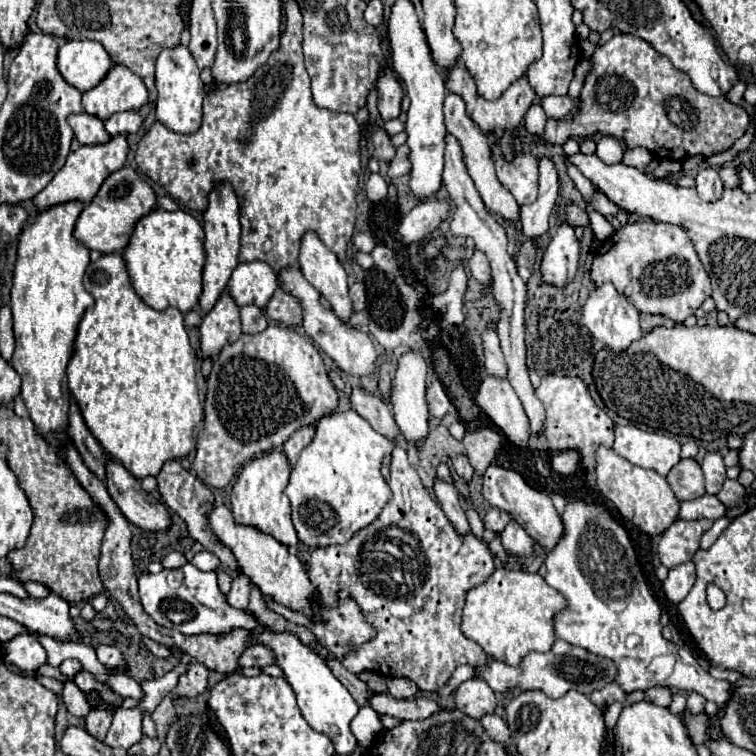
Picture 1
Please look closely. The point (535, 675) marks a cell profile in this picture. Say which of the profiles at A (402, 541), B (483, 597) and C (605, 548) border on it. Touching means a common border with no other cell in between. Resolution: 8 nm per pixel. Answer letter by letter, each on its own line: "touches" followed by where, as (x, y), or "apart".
A: touches (481, 664)
B: touches (523, 657)
C: touches (591, 652)

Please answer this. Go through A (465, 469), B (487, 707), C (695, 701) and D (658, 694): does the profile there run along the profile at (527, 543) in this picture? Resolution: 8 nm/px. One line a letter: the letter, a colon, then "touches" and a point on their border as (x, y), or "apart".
A: apart
B: apart
C: apart
D: apart

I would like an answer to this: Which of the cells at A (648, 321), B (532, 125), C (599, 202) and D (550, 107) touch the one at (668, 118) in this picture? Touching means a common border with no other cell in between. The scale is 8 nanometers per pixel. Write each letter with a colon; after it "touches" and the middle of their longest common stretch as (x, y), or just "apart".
A: apart
B: touches (543, 129)
C: apart
D: touches (555, 119)

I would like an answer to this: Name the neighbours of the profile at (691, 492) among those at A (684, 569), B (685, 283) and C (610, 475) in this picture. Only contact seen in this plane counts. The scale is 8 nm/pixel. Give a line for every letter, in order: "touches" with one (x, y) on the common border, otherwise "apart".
A: apart
B: apart
C: touches (671, 489)

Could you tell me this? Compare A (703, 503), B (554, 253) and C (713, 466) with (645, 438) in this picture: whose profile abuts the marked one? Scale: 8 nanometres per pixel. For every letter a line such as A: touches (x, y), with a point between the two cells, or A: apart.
A: apart
B: apart
C: apart

